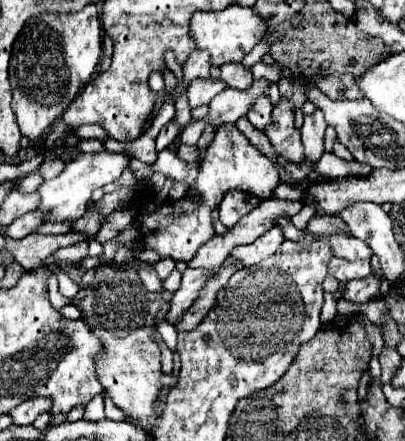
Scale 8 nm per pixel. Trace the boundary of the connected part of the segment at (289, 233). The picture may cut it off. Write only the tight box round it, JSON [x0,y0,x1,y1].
[275,216,315,245]

